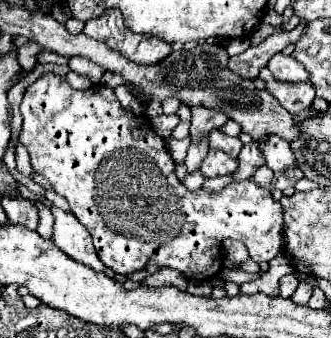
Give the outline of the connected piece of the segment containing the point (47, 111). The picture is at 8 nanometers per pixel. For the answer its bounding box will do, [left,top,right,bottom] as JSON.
[21,73,283,279]

